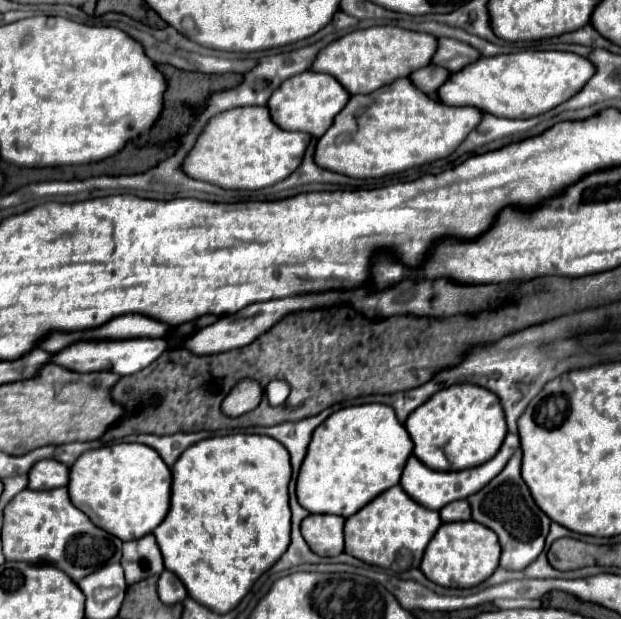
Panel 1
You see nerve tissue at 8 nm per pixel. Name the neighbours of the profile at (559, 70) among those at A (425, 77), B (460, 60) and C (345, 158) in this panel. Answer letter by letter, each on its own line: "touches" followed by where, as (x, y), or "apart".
A: touches (443, 83)
B: touches (468, 66)
C: touches (461, 105)

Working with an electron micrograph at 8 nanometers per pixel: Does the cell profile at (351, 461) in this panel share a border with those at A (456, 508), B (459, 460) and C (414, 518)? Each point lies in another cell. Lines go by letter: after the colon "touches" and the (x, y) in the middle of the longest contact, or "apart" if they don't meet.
A: apart
B: touches (410, 437)
C: touches (371, 500)

